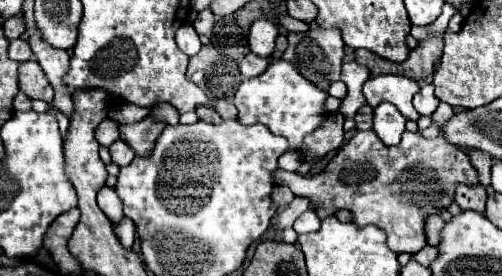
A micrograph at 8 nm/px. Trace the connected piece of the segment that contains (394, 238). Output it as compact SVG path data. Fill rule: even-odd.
M370 130L356 132L320 174L302 176L276 170L274 180L276 184L290 186L296 196L308 198L312 204L322 204L322 208L316 208L318 218L324 220L336 210L346 208L354 214L356 226L376 224L384 230L386 244L392 252L416 254L426 246L426 218L440 210L448 210L454 202L458 184L476 186L478 172L472 166L470 156L442 136L428 140L420 132L404 132L400 144L386 146Z

